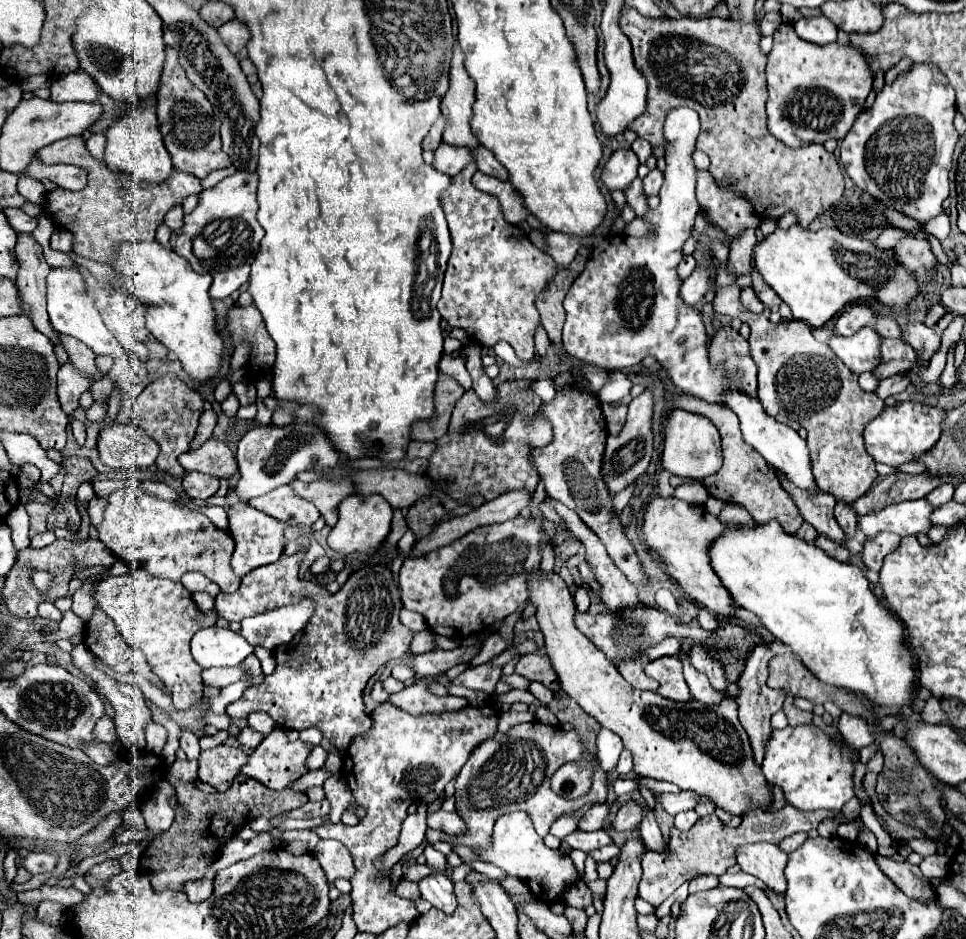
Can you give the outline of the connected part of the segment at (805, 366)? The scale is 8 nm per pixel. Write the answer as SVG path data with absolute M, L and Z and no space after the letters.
M737 284L715 288L715 312L741 318L751 326L751 356L759 368L759 402L769 416L787 416L801 422L809 432L807 446L813 462L817 486L835 496L837 502L855 502L863 496L877 478L875 460L865 454L861 432L885 408L885 402L875 394L859 388L857 376L827 348L827 344L813 338L805 322L789 320L773 324L769 318L755 316L739 302L741 288Z

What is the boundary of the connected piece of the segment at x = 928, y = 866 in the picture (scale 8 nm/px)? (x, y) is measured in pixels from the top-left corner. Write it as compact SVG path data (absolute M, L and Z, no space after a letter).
M933 854L923 858L923 862L919 864L921 872L925 878L945 878L949 874L949 858L945 854Z

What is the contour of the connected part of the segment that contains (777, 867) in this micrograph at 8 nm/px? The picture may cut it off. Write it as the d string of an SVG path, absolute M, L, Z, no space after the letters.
M767 842L745 844L735 850L735 856L743 872L757 876L775 892L787 890L787 880L783 874L783 868L787 864L787 854L779 846Z

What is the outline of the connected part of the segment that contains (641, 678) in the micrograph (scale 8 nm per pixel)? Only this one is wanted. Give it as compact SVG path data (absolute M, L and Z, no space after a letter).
M629 658L629 660L625 660L625 662L619 662L617 670L621 672L621 676L623 676L633 688L657 692L657 682L645 676L645 672L643 672L643 662L641 662L639 658Z

